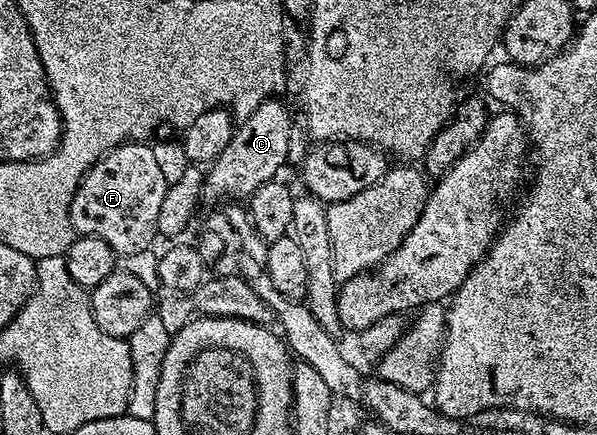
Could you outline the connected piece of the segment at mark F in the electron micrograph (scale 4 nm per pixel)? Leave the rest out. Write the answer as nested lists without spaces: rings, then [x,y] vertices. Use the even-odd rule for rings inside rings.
[[[143,141],[124,143],[122,147],[114,147],[107,152],[87,170],[71,202],[70,230],[76,236],[105,241],[105,245],[109,245],[119,257],[152,250],[152,243],[157,236],[158,214],[161,213],[169,179],[163,176],[163,167],[159,164],[154,149],[147,146],[151,145]]]

